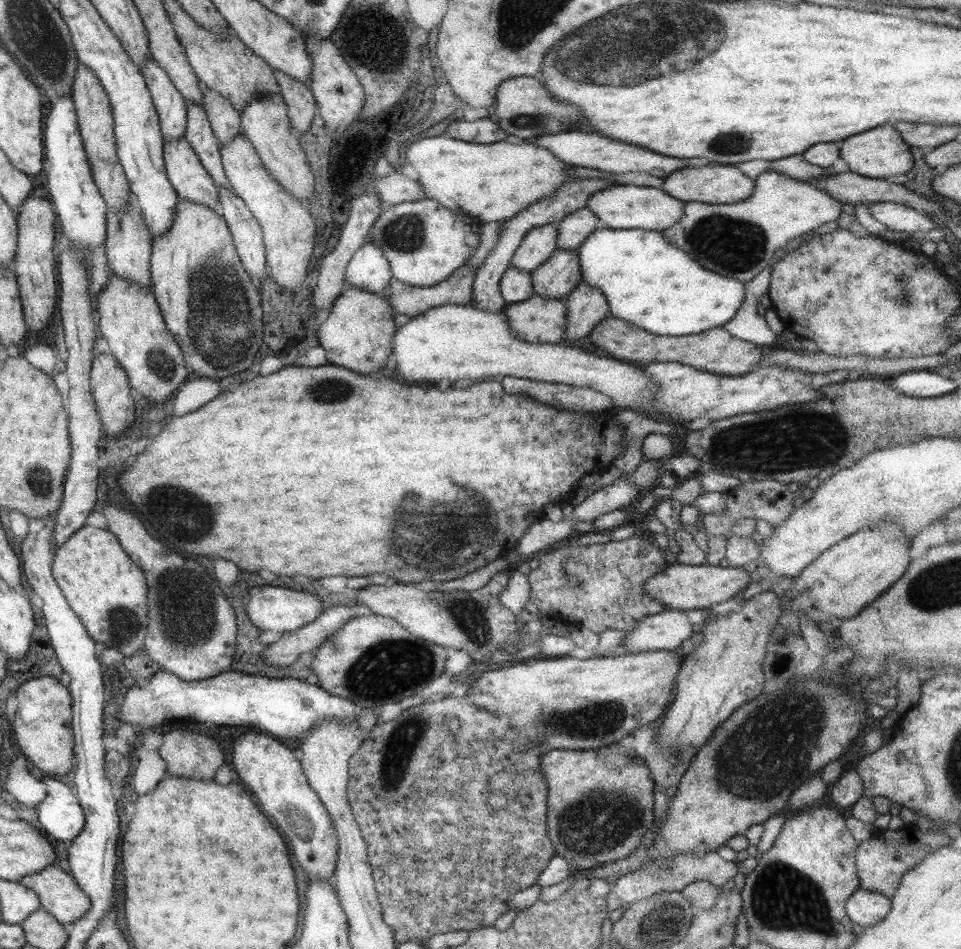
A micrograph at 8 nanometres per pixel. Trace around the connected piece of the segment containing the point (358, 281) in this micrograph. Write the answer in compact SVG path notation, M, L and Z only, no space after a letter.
M365 242L347 261L343 277L344 289L352 286L357 290L382 294L391 277L387 259L380 254L380 249Z

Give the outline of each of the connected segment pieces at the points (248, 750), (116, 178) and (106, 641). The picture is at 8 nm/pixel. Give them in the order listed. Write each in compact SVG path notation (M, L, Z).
M258 730L239 734L231 740L231 766L238 782L253 792L261 810L271 816L277 830L291 846L295 860L309 877L332 880L338 849L337 833L331 817L317 794L307 784L300 761L292 750L278 742L277 738Z
M79 60L77 62L77 70L75 70L75 78L72 81L70 95L75 105L77 126L80 137L82 138L83 150L85 150L89 166L91 167L93 182L97 185L108 210L106 212L106 235L103 239L106 261L109 264L110 270L119 278L131 279L133 282L151 289L150 248L152 236L145 226L141 211L132 203L129 183L115 152L114 122L109 99L103 87L99 84L97 78L95 78L95 74L87 66L83 66L83 63L79 63Z
M90 525L79 528L55 550L50 569L91 640L118 650L123 657L143 648L148 623L144 574L127 558L112 532Z

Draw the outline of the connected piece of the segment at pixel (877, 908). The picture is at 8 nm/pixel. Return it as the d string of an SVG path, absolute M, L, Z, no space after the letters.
M858 888L845 903L846 915L862 928L875 926L887 916L890 900L882 894Z

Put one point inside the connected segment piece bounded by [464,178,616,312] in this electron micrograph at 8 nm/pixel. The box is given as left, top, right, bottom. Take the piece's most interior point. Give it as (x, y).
(497, 241)

